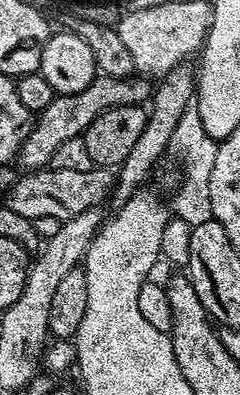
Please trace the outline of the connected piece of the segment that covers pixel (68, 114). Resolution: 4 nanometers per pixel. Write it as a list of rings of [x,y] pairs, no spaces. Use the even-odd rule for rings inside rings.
[[[98,77],[83,89],[83,93],[71,93],[70,95],[54,94],[51,105],[43,109],[36,116],[31,133],[27,133],[27,141],[23,141],[21,150],[17,153],[16,162],[25,166],[26,172],[39,171],[48,168],[53,162],[55,149],[63,145],[63,141],[84,136],[87,125],[95,121],[99,113],[116,107],[132,107],[141,105],[150,98],[151,83],[145,77],[130,77],[128,79],[110,79]]]

